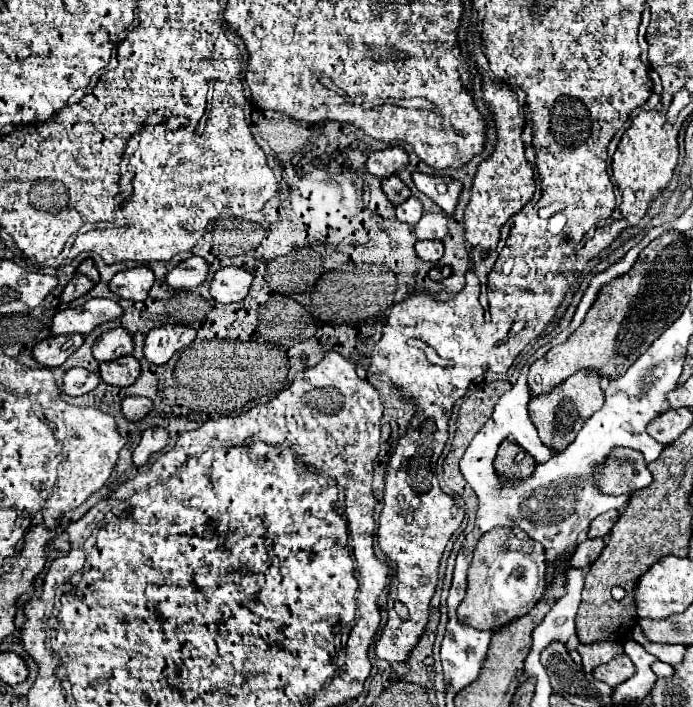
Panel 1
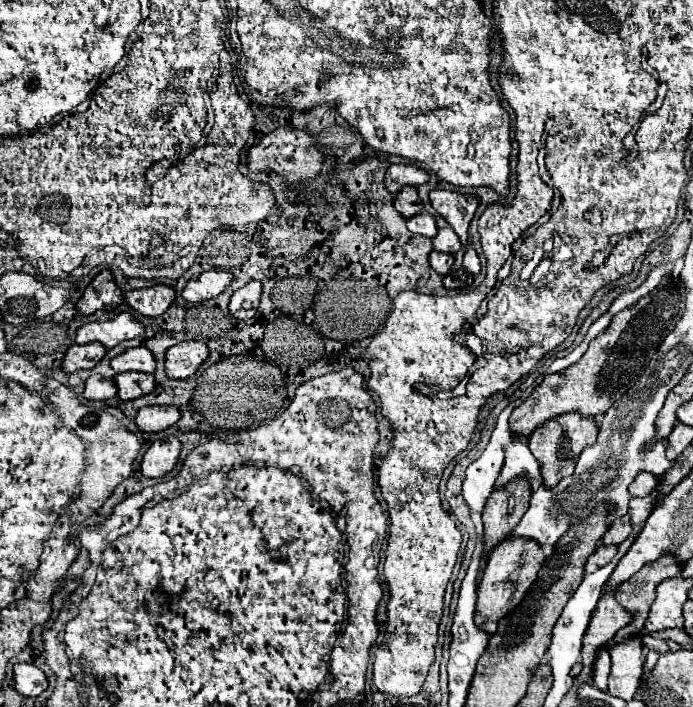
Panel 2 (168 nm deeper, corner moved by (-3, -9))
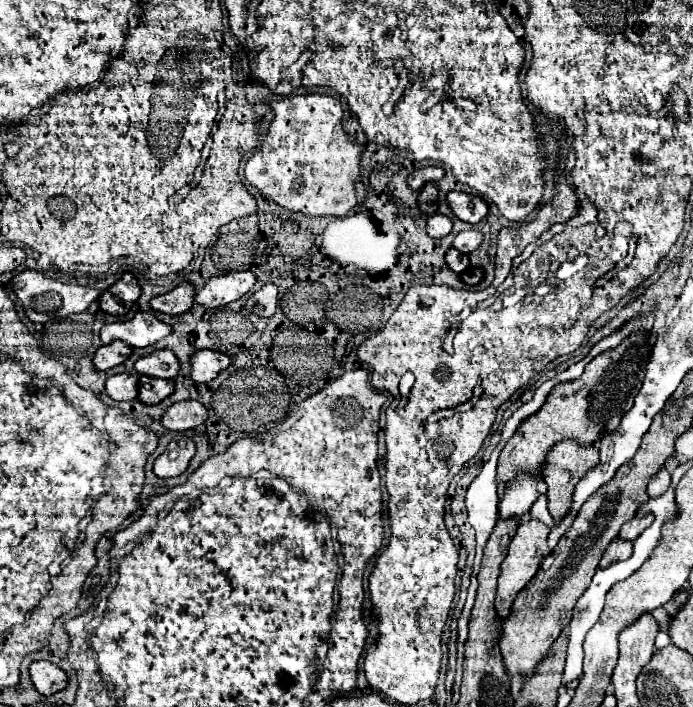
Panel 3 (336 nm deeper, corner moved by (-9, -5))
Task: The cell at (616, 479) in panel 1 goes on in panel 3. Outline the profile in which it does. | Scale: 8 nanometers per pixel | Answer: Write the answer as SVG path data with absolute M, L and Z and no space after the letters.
M660 469L660 471L650 479L650 483L648 483L648 495L650 495L650 497L660 497L660 495L664 495L664 493L668 491L668 487L670 487L670 481L672 481L670 473L668 473L666 469Z

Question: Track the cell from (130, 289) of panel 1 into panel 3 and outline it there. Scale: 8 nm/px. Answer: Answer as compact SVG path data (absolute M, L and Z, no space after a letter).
M182 283L174 291L170 291L166 295L160 295L160 297L154 297L150 301L150 307L154 311L160 311L160 313L180 315L180 313L186 313L188 309L192 309L194 293L196 293L196 289L194 289L192 283Z

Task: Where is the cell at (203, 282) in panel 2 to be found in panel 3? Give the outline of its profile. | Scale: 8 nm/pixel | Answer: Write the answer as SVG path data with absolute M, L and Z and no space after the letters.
M244 271L242 275L228 273L222 277L212 277L202 289L196 291L196 303L210 309L220 309L244 297L254 285L256 285L256 275L250 271Z

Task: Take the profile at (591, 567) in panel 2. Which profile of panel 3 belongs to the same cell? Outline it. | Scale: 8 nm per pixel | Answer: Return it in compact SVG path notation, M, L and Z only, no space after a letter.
M614 539L614 541L606 547L606 551L604 551L604 557L602 557L602 561L600 561L600 567L602 567L602 569L604 569L604 567L610 567L612 563L624 561L624 559L628 559L630 555L632 555L632 543L622 541L622 539Z

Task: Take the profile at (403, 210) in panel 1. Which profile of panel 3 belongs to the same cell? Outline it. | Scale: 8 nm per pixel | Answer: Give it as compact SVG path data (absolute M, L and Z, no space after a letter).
M436 213L436 215L432 215L432 217L428 219L426 231L428 231L430 237L434 237L434 239L442 239L442 237L446 237L446 235L452 231L452 219L448 219L446 215Z

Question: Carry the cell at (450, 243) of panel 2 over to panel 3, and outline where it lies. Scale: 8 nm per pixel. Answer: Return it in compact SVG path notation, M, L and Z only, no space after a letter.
M468 229L454 237L454 247L462 253L472 253L474 249L480 247L482 241L484 241L484 235L478 229Z

